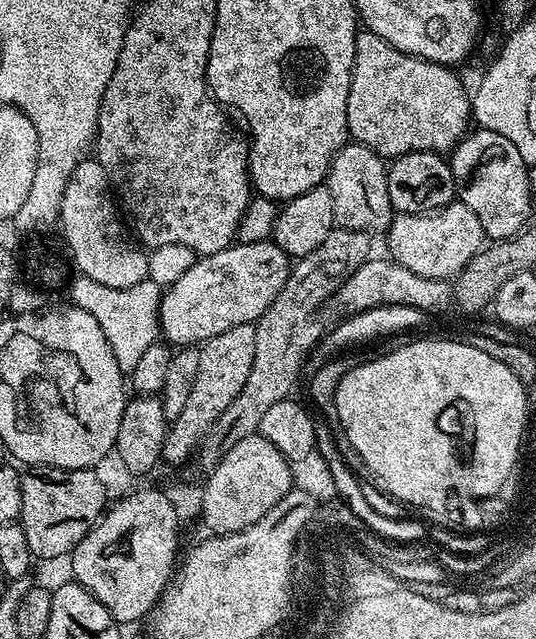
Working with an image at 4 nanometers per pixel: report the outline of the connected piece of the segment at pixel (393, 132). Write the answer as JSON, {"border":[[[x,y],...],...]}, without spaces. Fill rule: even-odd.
{"border":[[[369,31],[359,32],[356,39],[356,55],[354,56],[354,70],[352,71],[352,83],[348,91],[348,131],[350,137],[353,138],[357,144],[366,145],[372,151],[376,151],[379,157],[383,159],[393,159],[395,157],[403,157],[412,151],[428,151],[429,153],[441,153],[443,155],[449,154],[454,146],[466,136],[468,126],[466,120],[469,122],[472,117],[472,97],[466,89],[462,86],[462,81],[457,77],[453,68],[437,65],[431,61],[426,61],[423,57],[410,57],[404,51],[400,51],[396,47],[392,47],[388,43],[384,43],[380,39],[380,35]]]}

